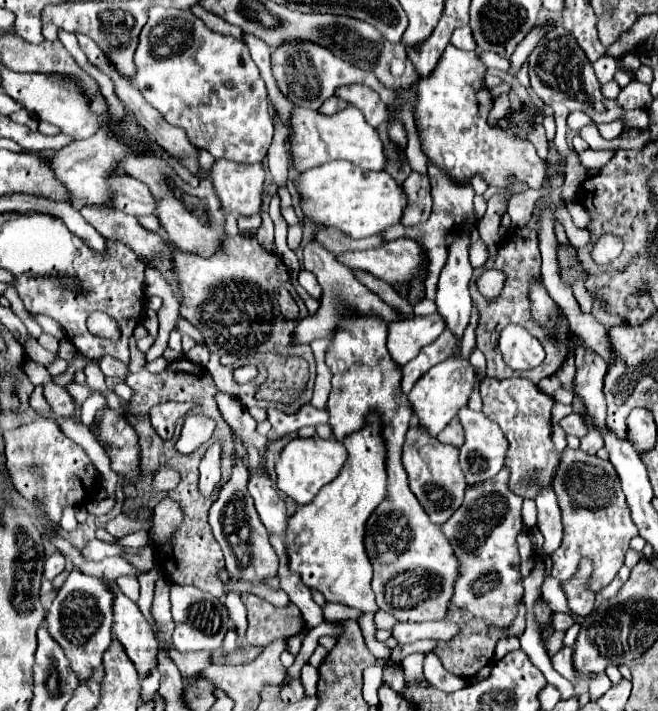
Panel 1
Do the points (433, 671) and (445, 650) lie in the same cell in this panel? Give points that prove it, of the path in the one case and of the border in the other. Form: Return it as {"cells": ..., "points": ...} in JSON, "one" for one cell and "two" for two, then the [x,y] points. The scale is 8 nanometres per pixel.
{"cells":"two","points":[[433,652],[442,662],[444,669],[470,681]]}

